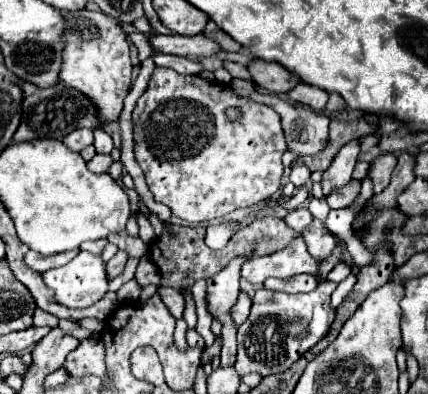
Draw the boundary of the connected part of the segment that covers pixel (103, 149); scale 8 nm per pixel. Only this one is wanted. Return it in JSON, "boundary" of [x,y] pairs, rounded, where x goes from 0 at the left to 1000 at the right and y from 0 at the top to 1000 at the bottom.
{"boundary":[[[224,327],[220,332],[220,373],[224,388],[257,388],[262,383],[262,348],[252,338],[243,338],[243,327]]]}

